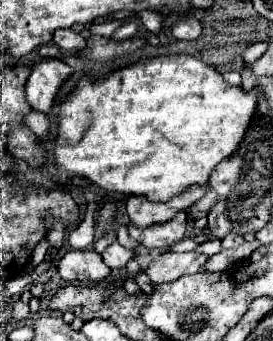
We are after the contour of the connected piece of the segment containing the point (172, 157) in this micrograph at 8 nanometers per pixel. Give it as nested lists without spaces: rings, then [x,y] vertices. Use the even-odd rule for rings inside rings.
[[[192,55],[142,59],[94,83],[88,77],[80,79],[78,89],[60,105],[58,137],[52,139],[54,167],[82,175],[108,191],[168,201],[190,185],[208,185],[214,167],[240,147],[256,109],[256,91],[246,93],[242,87],[228,85],[218,71]]]

